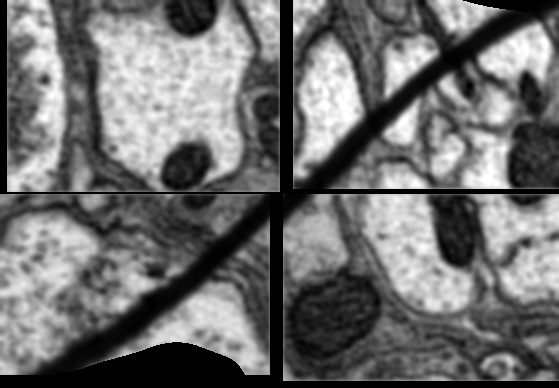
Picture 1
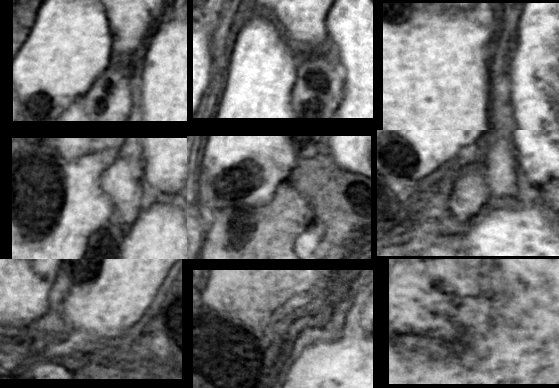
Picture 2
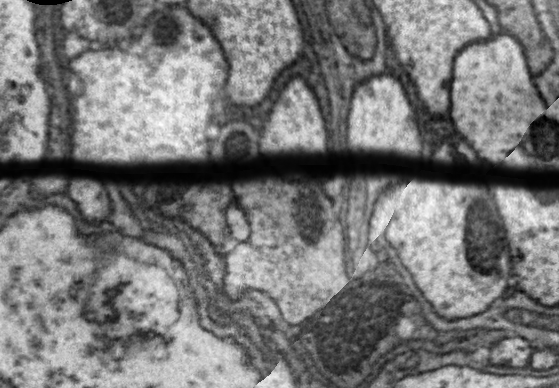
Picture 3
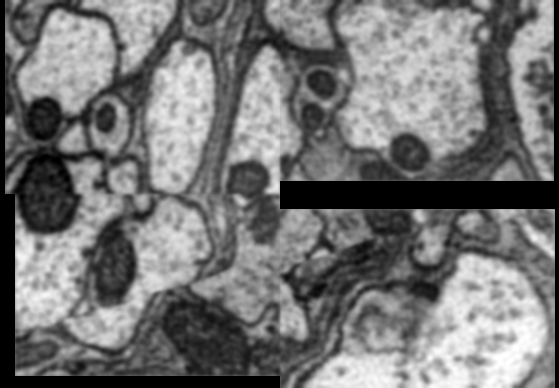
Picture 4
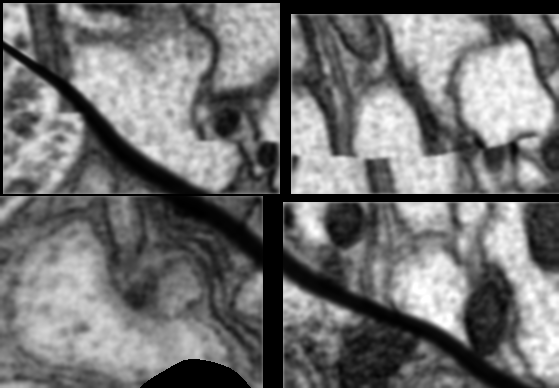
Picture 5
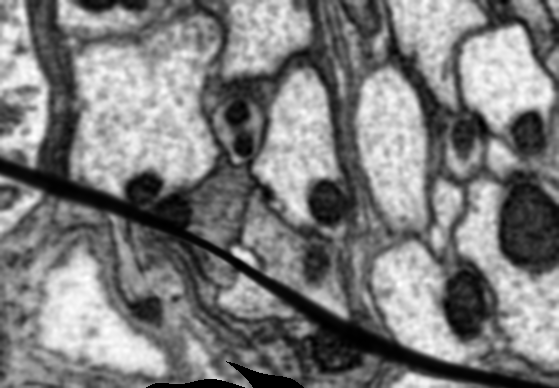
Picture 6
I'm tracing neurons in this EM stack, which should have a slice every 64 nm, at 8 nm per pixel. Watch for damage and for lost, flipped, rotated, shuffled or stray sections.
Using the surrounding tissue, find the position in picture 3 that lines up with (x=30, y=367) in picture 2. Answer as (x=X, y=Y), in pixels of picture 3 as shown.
(x=534, y=338)

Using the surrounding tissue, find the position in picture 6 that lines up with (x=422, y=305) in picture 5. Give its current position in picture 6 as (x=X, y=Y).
(x=398, y=290)

